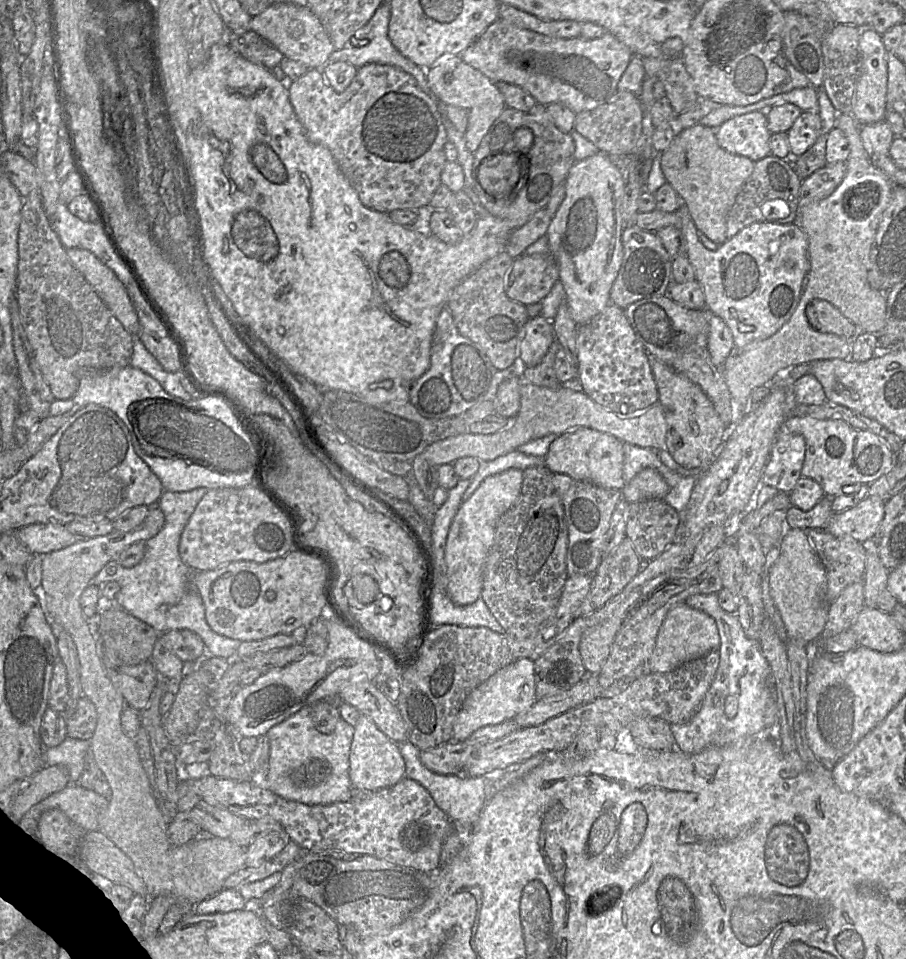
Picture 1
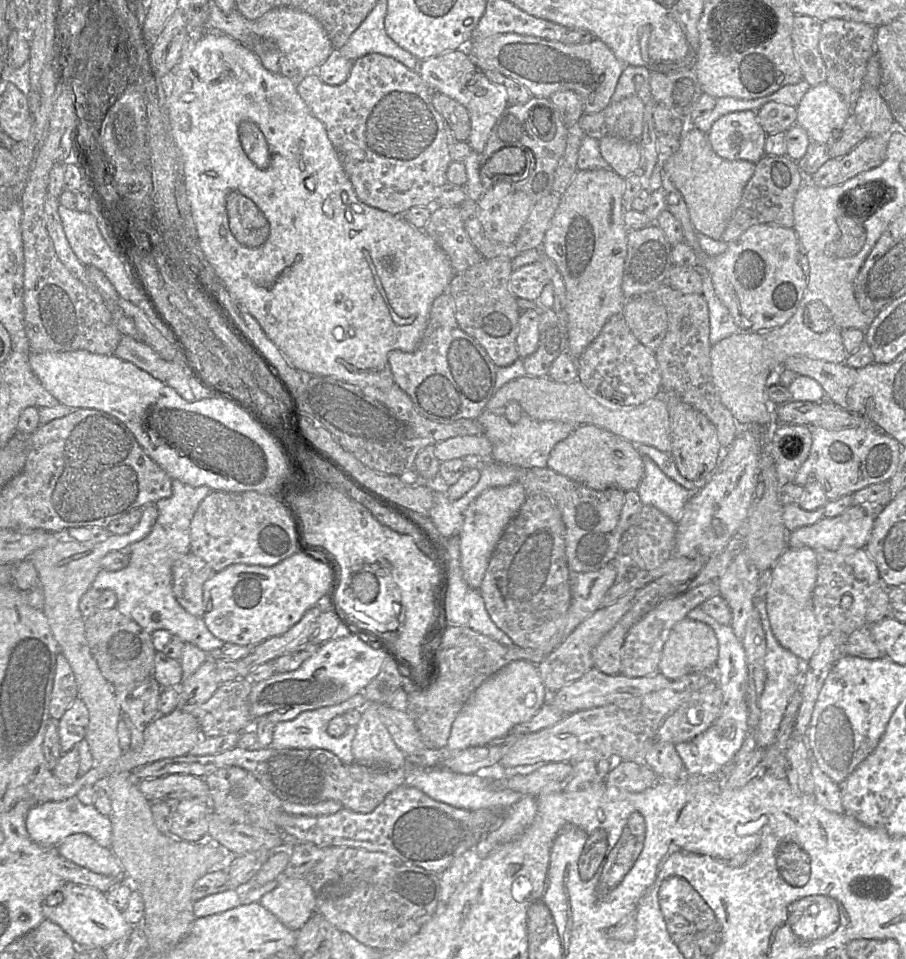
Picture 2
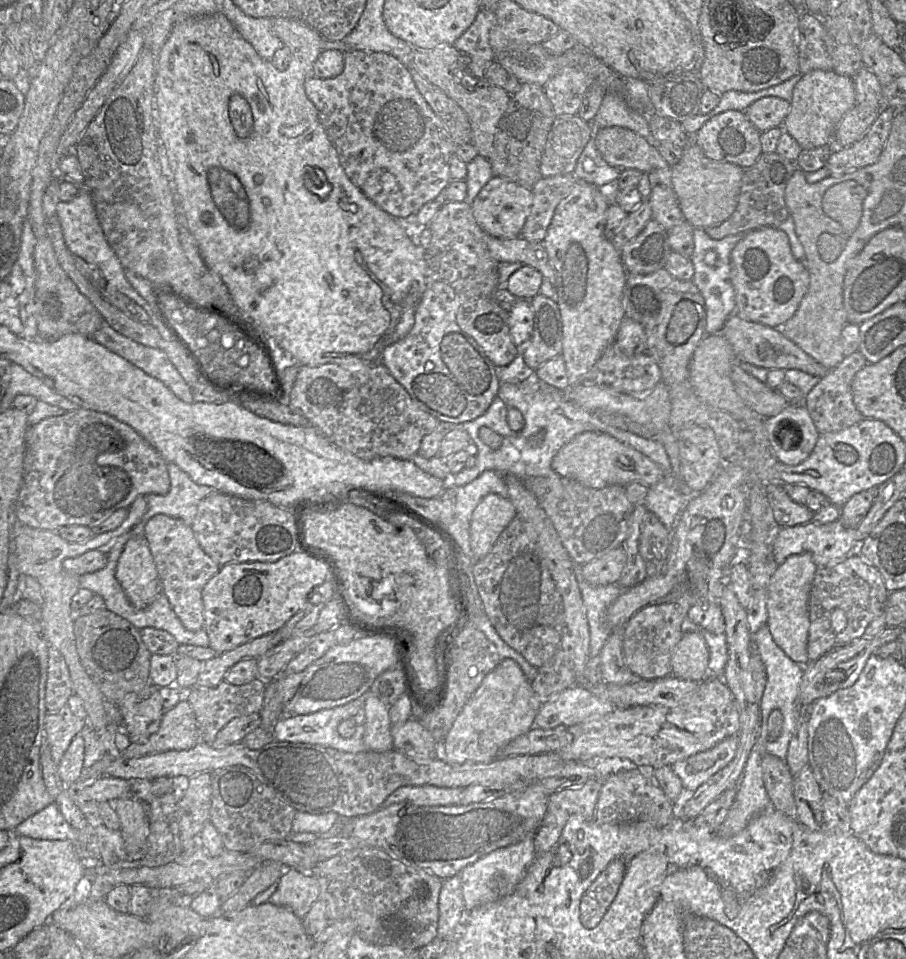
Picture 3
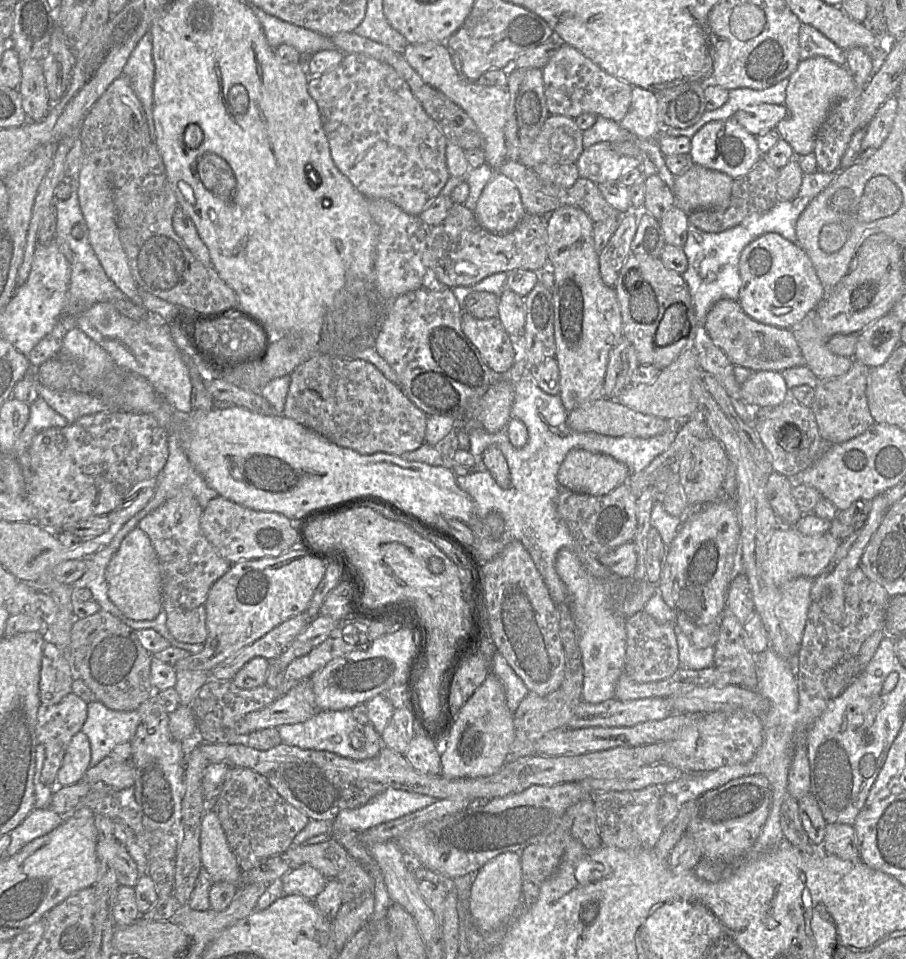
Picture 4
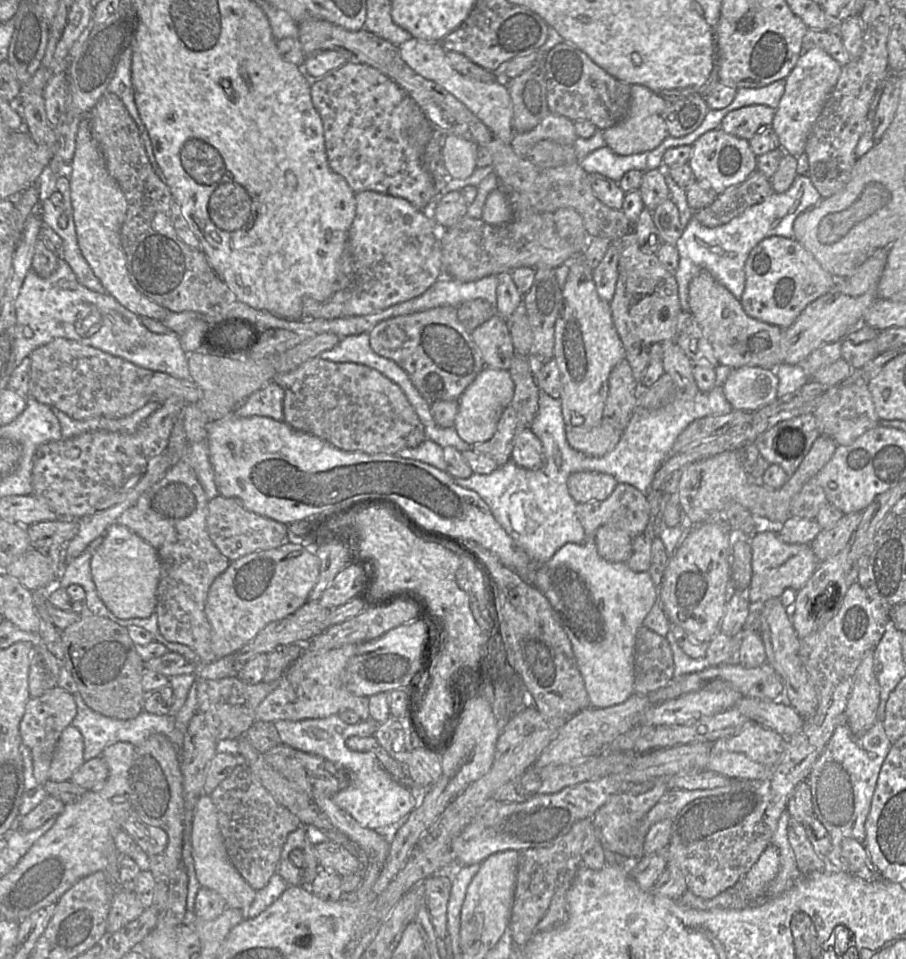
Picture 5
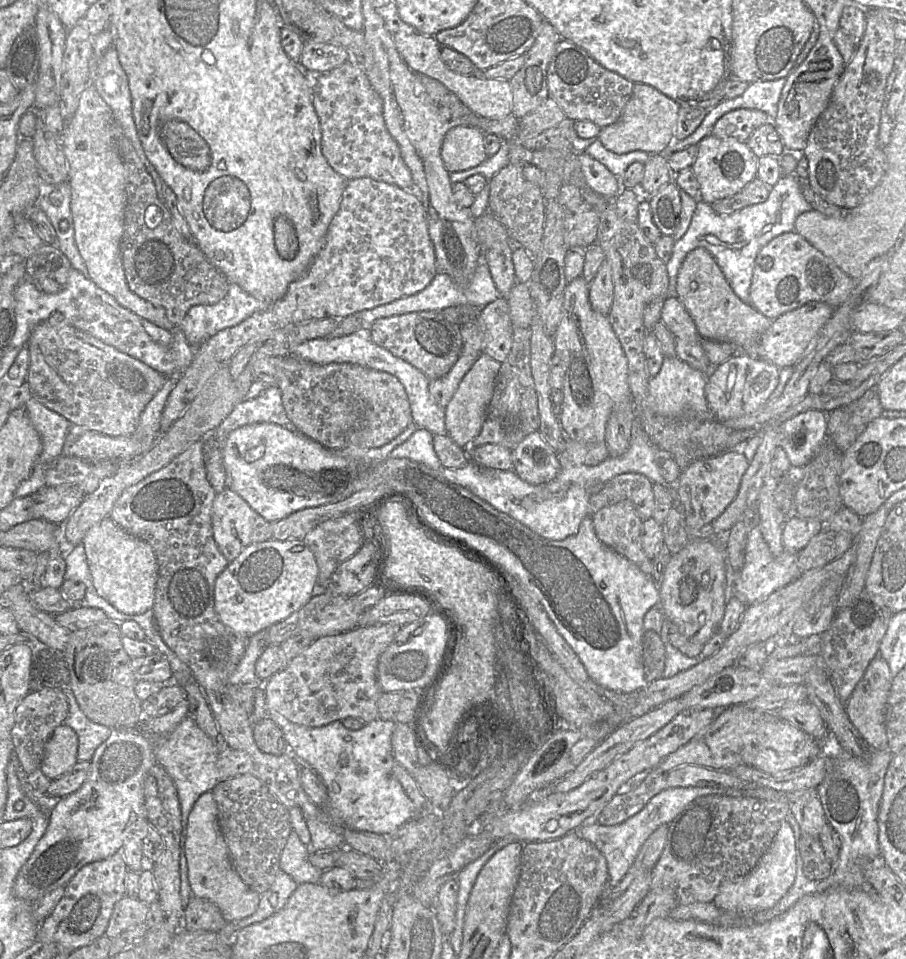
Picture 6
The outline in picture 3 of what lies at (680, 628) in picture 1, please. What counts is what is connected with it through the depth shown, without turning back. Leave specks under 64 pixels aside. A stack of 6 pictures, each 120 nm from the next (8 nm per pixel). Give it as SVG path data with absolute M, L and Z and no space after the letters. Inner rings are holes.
M695 632L683 633L671 656L671 675L699 682L708 675L709 650L704 637Z

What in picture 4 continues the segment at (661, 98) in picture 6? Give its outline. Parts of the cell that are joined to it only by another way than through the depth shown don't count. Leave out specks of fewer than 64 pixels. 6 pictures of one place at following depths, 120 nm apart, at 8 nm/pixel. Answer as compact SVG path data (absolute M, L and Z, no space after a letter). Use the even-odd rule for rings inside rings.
M632 86L631 103L619 125L642 140L655 140L661 132L657 97L654 93Z

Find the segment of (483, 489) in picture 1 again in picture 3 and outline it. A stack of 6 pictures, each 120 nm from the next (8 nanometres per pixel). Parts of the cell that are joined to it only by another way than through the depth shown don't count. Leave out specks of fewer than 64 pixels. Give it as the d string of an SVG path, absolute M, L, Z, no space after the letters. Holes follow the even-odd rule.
M493 493L482 498L470 521L470 545L474 561L490 552L515 516L516 510L509 498Z

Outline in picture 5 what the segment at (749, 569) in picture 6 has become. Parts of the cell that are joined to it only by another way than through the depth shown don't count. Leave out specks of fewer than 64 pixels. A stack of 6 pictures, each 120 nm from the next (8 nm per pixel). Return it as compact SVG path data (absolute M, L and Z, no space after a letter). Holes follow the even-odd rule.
M771 530L756 532L751 541L752 577L747 594L750 601L750 612L758 612L761 605L771 598L779 598L786 590L798 591L807 583L820 564L810 544L792 544L785 542L780 533Z

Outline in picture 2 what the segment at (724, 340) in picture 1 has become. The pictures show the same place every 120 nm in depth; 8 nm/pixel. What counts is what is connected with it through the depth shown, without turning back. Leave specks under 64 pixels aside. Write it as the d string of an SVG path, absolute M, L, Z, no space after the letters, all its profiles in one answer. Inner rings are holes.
M698 268L702 276L702 295L705 298L710 317L710 343L716 344L724 338L737 333L737 326L729 312L717 297L709 273Z

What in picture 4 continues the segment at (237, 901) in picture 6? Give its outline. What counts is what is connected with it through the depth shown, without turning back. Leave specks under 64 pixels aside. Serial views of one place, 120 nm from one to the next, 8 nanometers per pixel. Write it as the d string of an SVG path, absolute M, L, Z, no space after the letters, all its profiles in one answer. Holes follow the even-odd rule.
M213 810L205 812L202 818L200 855L202 866L213 882L225 881L241 887L242 871Z

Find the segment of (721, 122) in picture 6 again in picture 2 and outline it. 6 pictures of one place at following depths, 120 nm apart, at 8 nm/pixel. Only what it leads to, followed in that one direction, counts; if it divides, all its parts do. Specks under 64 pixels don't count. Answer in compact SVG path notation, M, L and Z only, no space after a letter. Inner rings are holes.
M774 101L764 104L756 114L767 135L786 132L797 119L796 107Z

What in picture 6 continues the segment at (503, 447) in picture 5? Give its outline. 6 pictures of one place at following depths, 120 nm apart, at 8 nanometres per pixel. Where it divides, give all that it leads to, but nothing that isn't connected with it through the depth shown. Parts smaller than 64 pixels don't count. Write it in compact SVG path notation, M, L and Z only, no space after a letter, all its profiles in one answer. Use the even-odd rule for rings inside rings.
M515 328L508 358L500 365L492 399L479 435L471 447L498 444L513 450L529 434L539 431L538 397L531 371L531 330Z

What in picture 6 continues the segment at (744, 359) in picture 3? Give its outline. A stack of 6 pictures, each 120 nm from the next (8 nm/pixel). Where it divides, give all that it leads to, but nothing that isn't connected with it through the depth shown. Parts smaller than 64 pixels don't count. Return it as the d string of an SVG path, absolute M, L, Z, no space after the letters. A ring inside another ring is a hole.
M697 247L686 254L678 271L676 292L676 298L683 304L692 317L698 334L702 339L729 342L735 346L737 354L745 354L752 359L759 359L758 349L760 341L763 334L771 326L772 320L759 313L750 304L740 300L708 250Z

